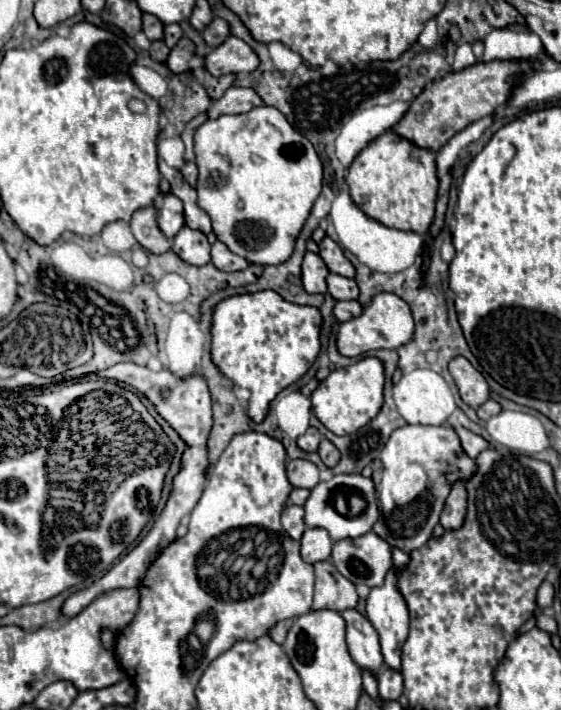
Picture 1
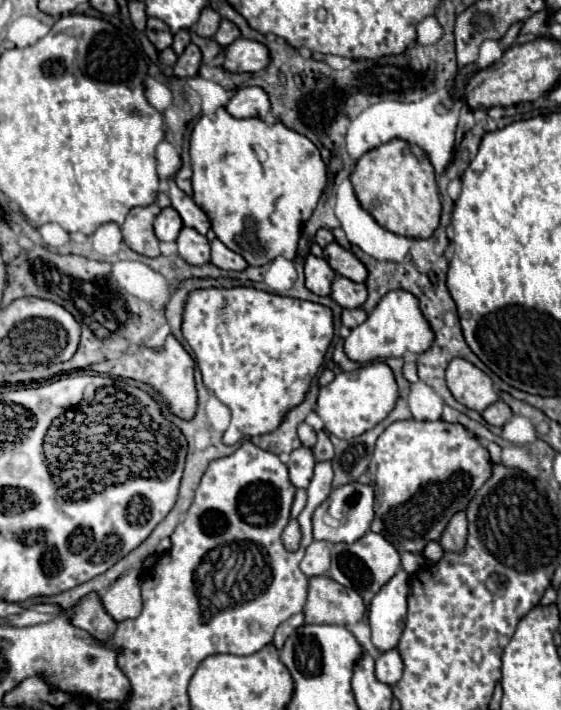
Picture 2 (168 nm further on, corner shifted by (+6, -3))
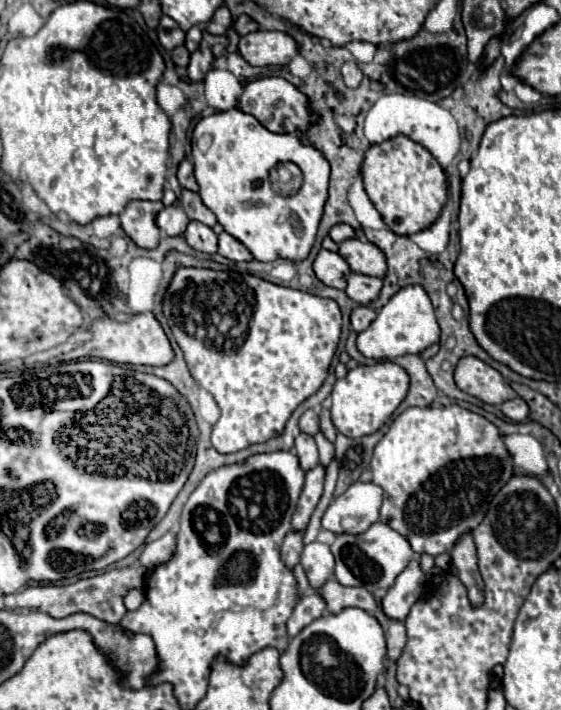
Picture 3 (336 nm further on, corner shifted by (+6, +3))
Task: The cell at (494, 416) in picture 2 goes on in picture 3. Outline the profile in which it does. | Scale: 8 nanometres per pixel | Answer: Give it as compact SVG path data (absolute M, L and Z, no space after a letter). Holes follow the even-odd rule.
M513 398L513 400L507 400L501 404L501 412L511 418L513 422L525 422L527 416L529 416L529 406L523 398Z

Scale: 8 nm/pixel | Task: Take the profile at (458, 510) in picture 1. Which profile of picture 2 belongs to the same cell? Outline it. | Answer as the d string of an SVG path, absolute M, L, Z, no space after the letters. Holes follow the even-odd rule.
M461 510L461 512L453 514L453 518L449 520L447 528L443 530L443 536L441 536L439 544L443 546L443 550L461 552L463 544L465 544L465 538L467 538L467 518L465 518L465 512Z

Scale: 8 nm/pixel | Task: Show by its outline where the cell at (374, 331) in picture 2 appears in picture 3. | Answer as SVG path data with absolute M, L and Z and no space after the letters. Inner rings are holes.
M421 286L401 288L377 314L375 322L357 336L357 348L363 356L375 360L393 360L405 354L419 354L439 342L439 324L427 292Z

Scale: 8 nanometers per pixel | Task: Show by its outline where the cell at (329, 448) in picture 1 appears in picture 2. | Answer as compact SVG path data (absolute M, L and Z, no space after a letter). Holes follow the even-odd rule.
M323 430L317 432L317 444L313 446L313 456L315 456L317 462L333 460L333 444L331 444L329 436Z

